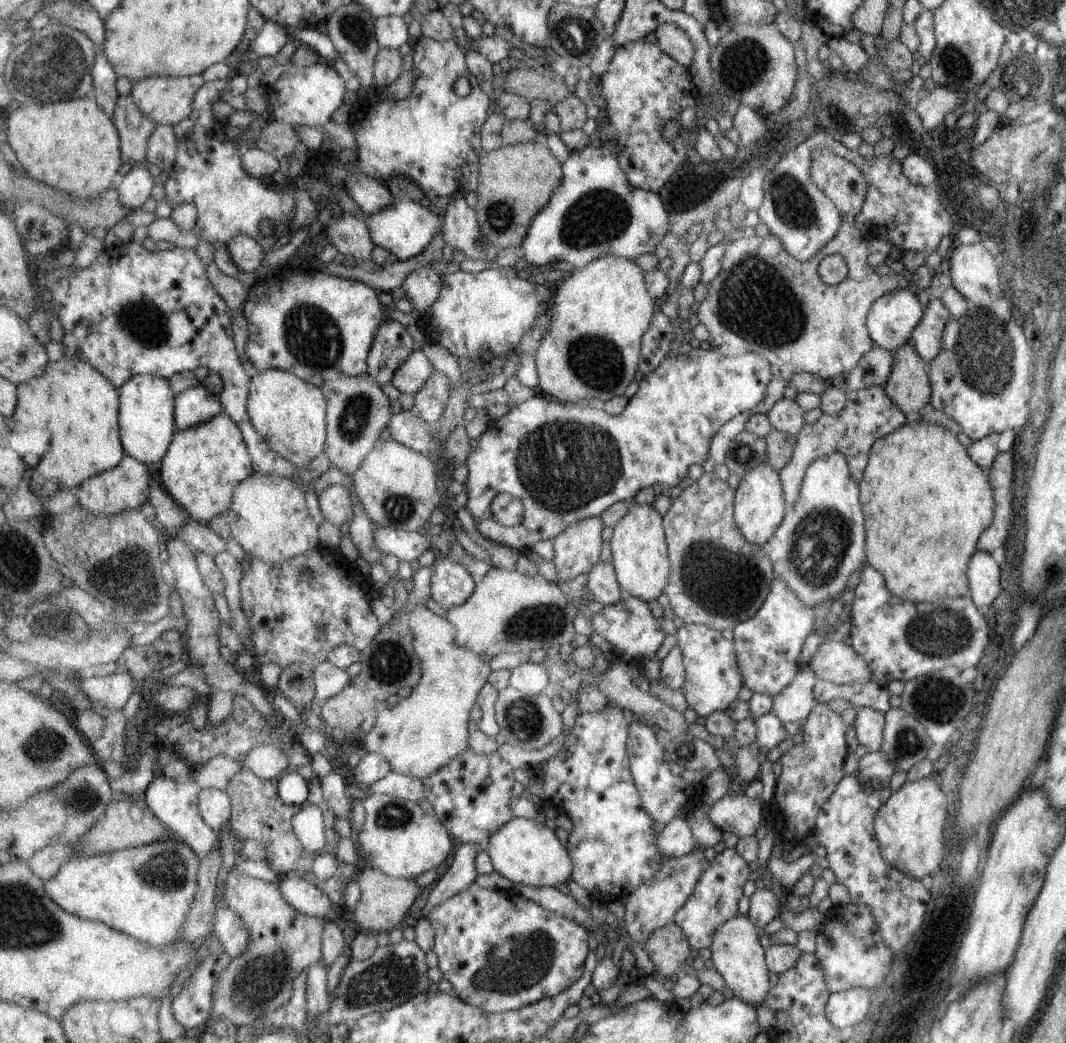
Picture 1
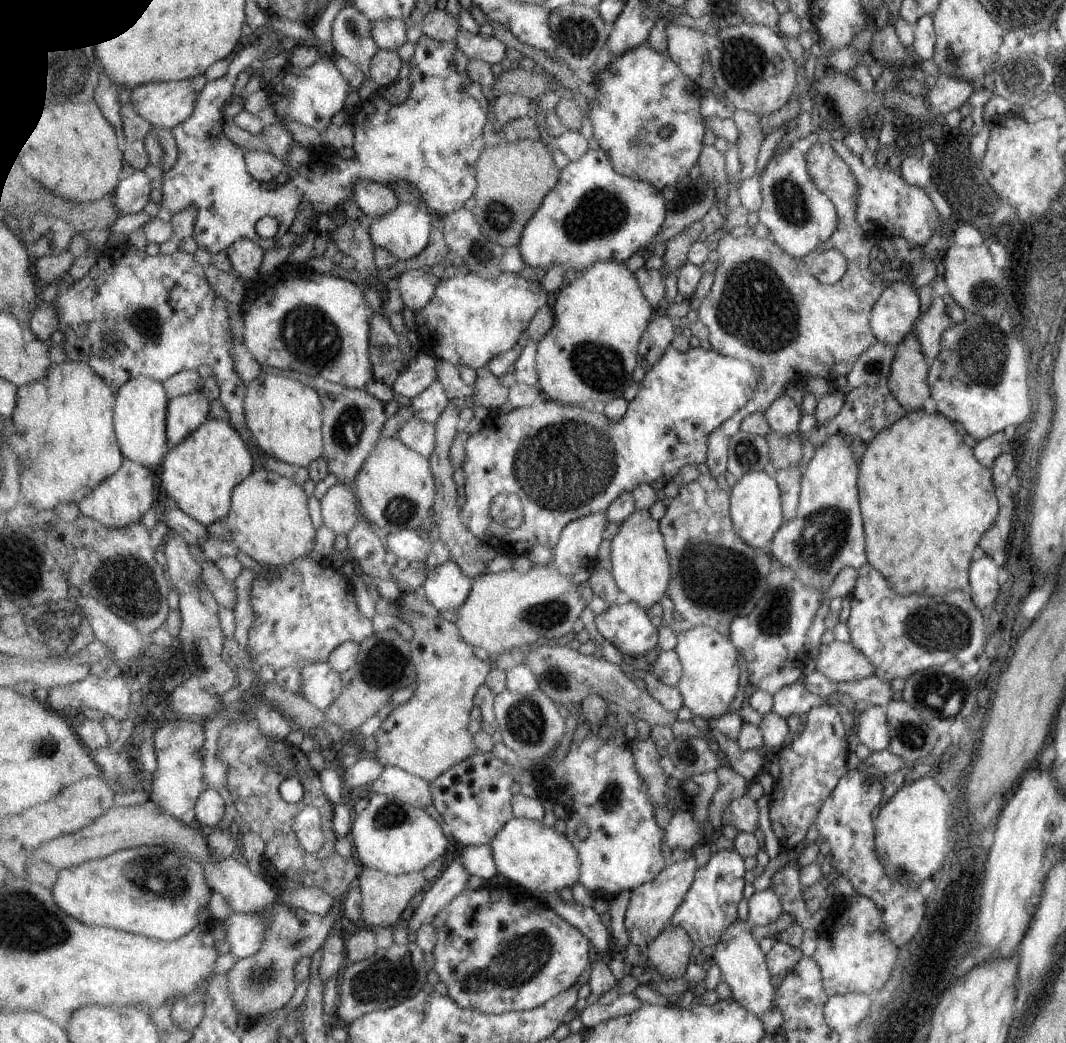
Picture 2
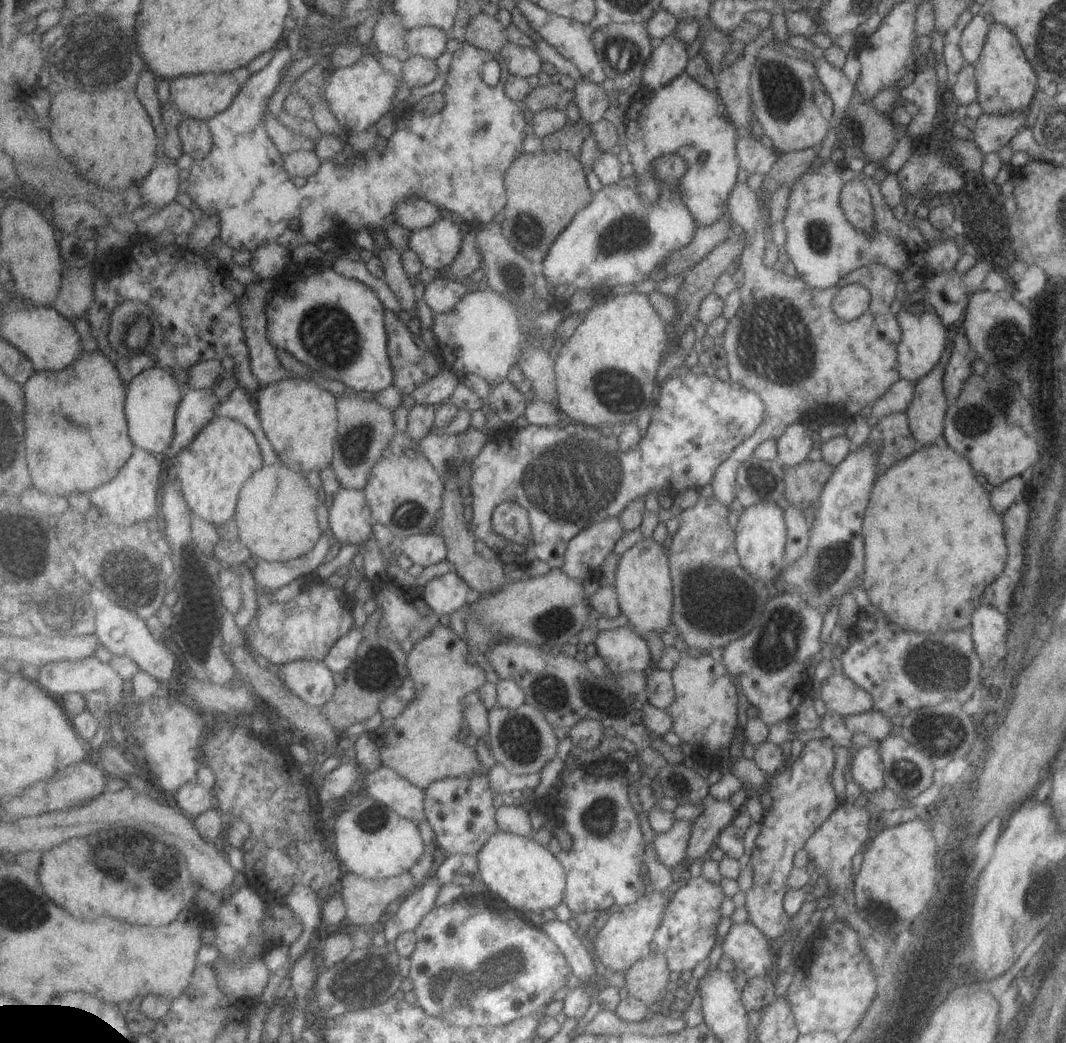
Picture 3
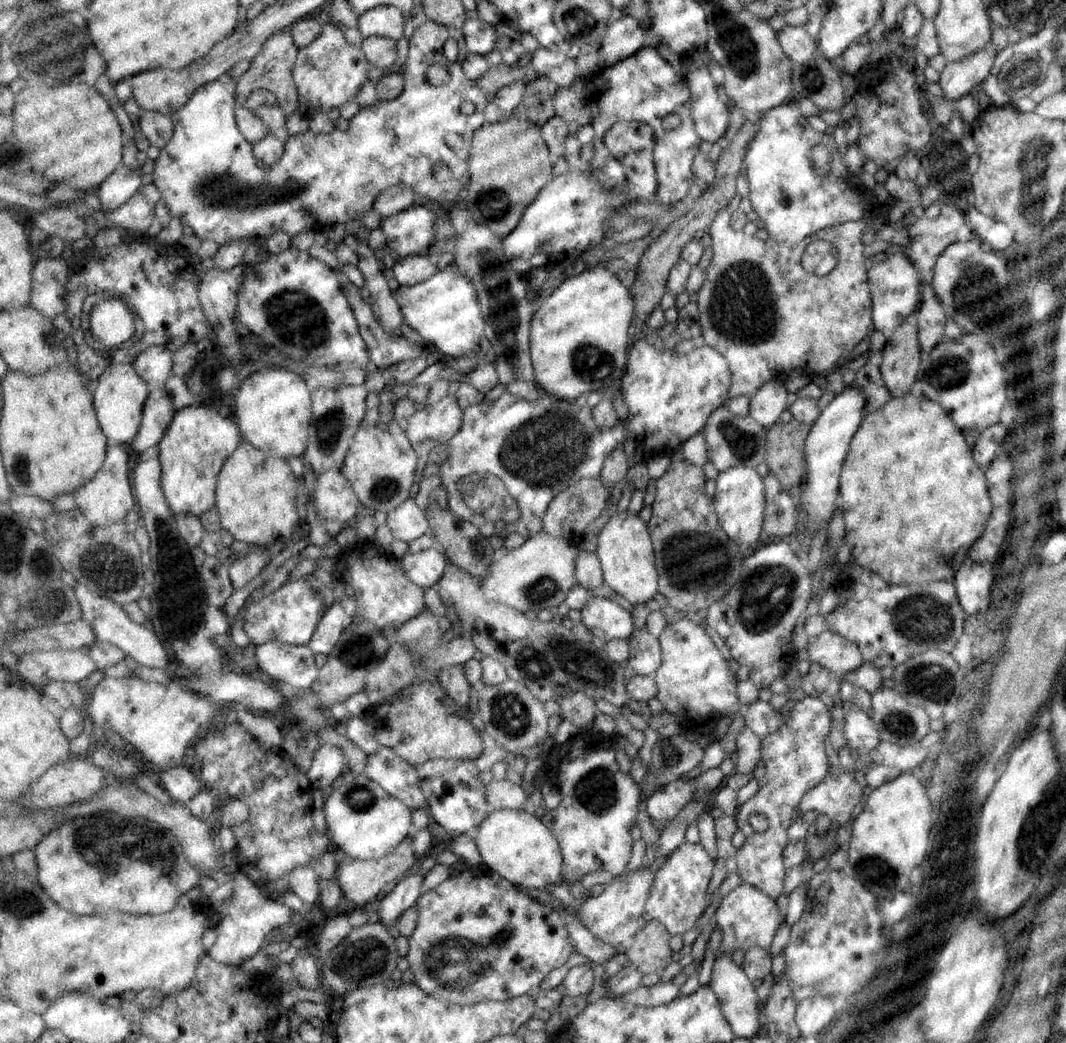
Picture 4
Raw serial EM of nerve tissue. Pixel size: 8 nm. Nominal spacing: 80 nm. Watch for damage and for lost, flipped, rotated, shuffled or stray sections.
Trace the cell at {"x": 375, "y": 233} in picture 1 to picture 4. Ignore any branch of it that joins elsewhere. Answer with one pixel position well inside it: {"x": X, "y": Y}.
{"x": 412, "y": 232}

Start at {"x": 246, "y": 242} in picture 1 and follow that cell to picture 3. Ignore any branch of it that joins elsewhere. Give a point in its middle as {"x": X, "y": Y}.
{"x": 270, "y": 262}

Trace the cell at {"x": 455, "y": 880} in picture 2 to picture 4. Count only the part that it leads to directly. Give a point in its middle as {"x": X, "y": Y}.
{"x": 408, "y": 892}

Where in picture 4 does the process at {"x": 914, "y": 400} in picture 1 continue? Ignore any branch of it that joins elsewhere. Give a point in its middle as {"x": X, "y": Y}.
{"x": 900, "y": 359}

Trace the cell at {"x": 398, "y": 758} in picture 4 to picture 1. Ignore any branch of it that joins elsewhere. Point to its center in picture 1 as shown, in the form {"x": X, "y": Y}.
{"x": 402, "y": 786}

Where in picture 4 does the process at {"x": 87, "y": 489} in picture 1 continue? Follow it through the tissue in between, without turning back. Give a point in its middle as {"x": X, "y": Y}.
{"x": 108, "y": 499}

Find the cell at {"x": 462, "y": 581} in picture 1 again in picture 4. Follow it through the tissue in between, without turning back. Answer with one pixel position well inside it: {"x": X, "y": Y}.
{"x": 427, "y": 568}

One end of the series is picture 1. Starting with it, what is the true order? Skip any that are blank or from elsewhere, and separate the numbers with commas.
1, 2, 3, 4

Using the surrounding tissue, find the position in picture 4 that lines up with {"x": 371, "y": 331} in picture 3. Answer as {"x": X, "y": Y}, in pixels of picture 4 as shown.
{"x": 343, "y": 311}

